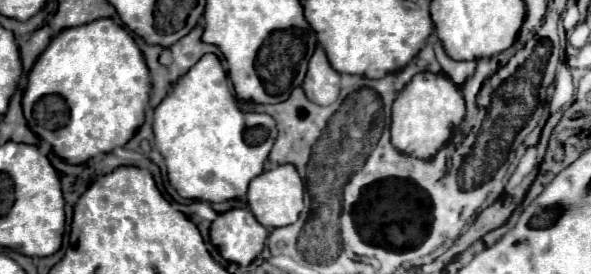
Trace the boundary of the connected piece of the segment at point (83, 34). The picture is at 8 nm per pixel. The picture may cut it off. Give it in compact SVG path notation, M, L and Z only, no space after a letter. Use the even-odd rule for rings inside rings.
M102 18L78 28L66 28L66 32L60 32L54 36L54 40L50 40L46 52L42 52L28 74L22 106L24 118L34 134L52 144L52 150L62 160L70 164L82 164L100 152L110 152L116 146L124 146L134 136L144 122L148 92L150 72L134 38L112 18Z

